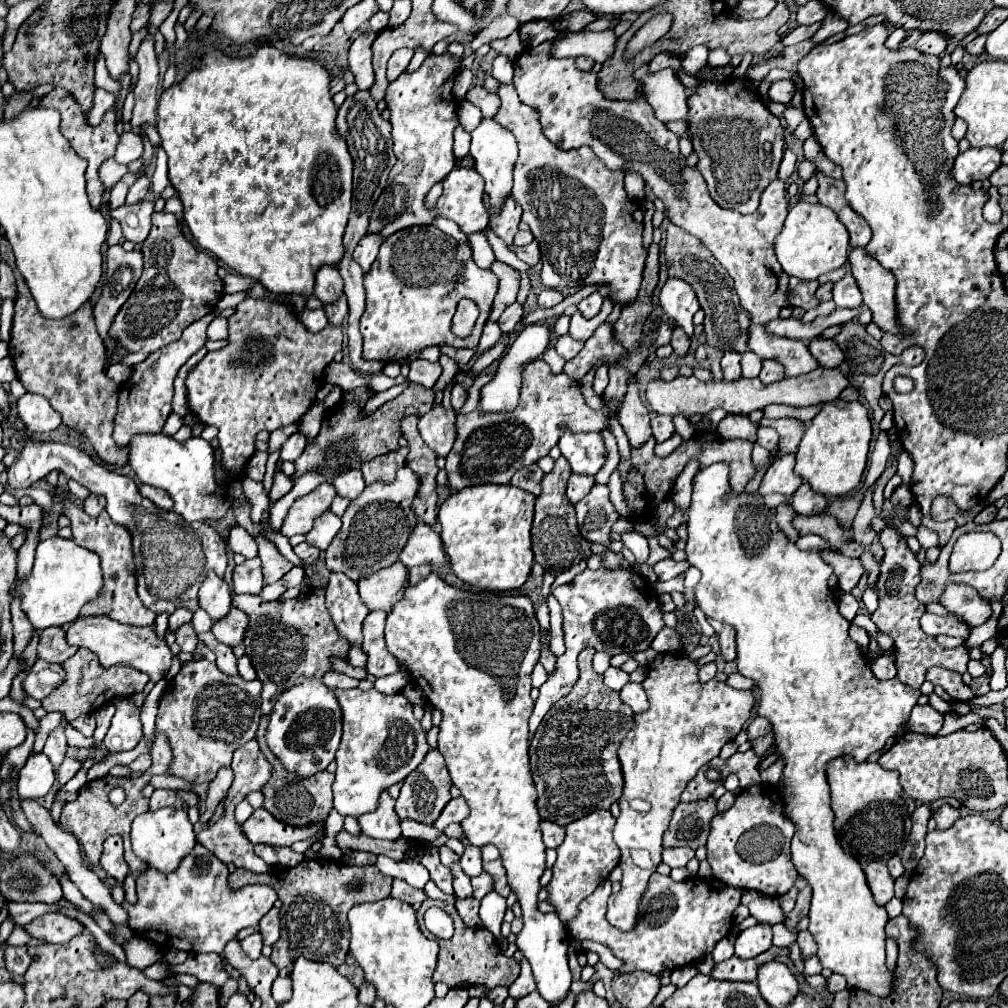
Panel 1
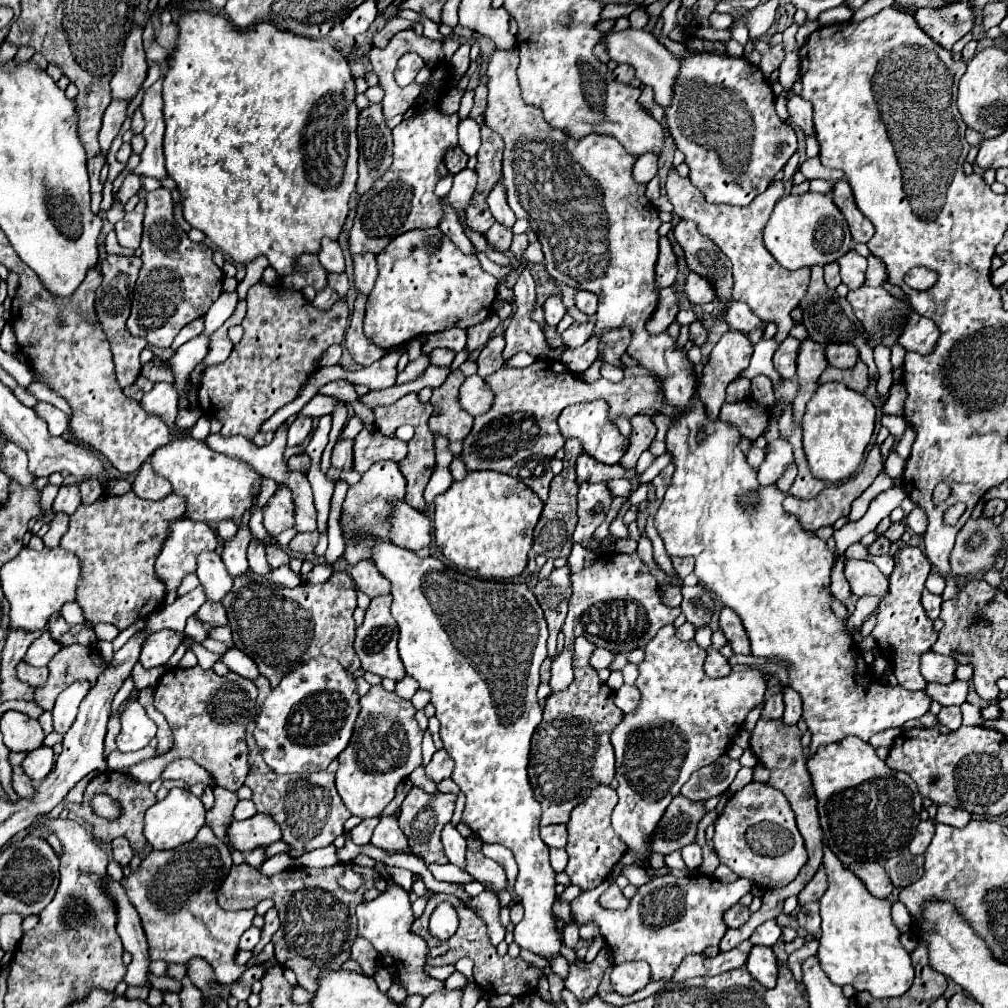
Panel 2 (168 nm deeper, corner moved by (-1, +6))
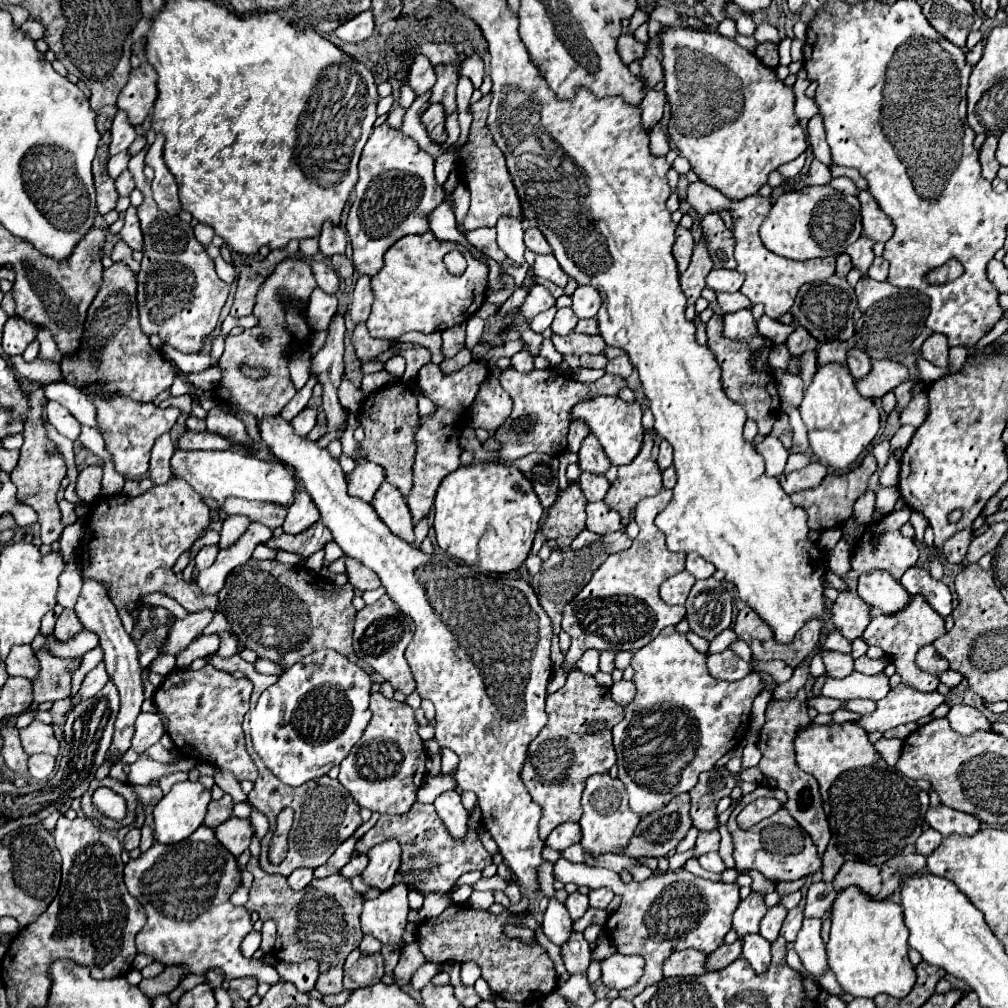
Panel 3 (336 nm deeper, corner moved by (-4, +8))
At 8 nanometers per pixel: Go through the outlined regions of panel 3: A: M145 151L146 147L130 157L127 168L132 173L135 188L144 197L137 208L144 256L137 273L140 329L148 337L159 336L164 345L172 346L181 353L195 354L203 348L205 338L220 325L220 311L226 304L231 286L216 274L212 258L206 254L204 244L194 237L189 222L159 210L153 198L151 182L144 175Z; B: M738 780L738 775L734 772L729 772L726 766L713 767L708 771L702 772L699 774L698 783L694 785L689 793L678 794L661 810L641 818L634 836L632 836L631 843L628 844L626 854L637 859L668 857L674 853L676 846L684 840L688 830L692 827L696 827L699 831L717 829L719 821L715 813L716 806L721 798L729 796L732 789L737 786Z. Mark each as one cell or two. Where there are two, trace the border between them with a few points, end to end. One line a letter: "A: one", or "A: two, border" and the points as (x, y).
A: one
B: two, border (689, 793), (689, 816), (693, 826)

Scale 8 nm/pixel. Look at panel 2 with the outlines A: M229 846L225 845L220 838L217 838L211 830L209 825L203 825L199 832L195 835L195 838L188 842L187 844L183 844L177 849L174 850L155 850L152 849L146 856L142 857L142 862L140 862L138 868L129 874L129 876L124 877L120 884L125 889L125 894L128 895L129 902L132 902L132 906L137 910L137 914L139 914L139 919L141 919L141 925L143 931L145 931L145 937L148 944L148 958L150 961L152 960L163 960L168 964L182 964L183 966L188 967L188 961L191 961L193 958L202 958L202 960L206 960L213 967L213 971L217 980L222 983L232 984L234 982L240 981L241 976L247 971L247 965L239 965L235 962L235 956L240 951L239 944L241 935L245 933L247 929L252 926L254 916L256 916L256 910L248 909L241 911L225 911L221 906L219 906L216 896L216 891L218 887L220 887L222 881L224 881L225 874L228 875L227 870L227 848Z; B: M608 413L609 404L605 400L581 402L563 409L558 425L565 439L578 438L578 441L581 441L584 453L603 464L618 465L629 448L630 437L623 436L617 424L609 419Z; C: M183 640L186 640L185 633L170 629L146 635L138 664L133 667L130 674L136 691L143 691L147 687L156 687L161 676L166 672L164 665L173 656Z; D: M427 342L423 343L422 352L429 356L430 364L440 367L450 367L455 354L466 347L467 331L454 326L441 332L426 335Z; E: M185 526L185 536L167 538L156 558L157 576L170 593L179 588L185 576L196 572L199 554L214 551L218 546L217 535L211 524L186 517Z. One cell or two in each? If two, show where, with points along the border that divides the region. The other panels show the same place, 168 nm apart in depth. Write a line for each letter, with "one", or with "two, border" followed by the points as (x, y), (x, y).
A: one
B: one
C: two, border (138, 663), (141, 663), (147, 669), (163, 666)
D: two, border (455, 353), (449, 347), (440, 346), (435, 347), (428, 355)
E: one

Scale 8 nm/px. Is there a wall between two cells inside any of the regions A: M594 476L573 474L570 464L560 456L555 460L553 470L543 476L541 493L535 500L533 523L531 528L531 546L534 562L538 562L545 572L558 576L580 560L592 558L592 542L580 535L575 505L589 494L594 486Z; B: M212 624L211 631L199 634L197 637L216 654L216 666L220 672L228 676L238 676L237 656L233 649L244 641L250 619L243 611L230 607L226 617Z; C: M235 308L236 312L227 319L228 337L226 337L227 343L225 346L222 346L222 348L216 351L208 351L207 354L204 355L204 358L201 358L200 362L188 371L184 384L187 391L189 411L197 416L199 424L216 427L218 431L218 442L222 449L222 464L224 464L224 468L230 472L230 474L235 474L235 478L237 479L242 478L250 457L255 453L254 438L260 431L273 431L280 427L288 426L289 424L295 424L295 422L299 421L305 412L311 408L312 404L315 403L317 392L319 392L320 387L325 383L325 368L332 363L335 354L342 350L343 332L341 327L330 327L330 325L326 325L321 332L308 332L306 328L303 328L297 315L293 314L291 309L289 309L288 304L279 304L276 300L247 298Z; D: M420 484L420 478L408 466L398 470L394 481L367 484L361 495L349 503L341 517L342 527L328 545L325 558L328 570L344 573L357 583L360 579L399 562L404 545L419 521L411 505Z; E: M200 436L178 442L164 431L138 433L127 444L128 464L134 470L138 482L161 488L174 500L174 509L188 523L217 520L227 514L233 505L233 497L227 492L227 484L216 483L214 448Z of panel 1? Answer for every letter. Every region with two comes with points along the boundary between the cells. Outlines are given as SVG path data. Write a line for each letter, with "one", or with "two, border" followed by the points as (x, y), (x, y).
A: two, border (572, 473), (566, 482), (565, 495), (574, 505)
B: two, border (211, 631), (220, 642), (233, 648)
C: one
D: one
E: one

